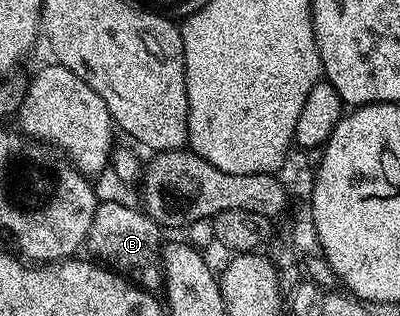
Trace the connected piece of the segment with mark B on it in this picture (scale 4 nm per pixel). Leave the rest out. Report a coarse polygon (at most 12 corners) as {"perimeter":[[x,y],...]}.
{"perimeter":[[102,199],[84,247],[156,293],[162,229],[140,207]]}

